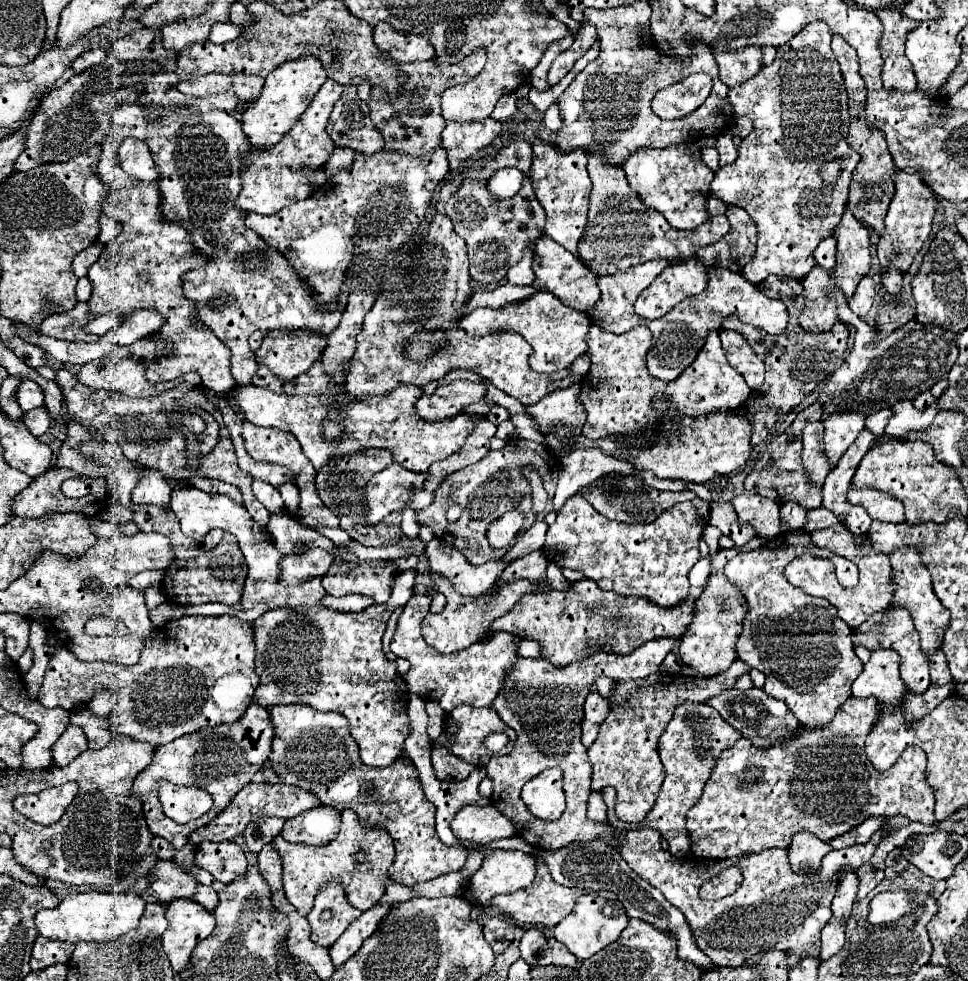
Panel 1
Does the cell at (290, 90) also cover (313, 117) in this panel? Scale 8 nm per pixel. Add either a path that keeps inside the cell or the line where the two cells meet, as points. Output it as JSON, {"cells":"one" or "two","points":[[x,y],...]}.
{"cells":"two","points":[[269,149],[273,148],[287,133],[291,132],[291,129],[309,108],[310,102],[327,79]]}

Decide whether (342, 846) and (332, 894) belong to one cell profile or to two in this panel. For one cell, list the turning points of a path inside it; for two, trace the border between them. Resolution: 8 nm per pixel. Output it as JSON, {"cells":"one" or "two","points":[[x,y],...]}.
{"cells":"two","points":[[306,917],[312,911],[318,892],[332,882],[337,882],[343,886],[346,900],[352,906],[361,910],[361,912]]}

